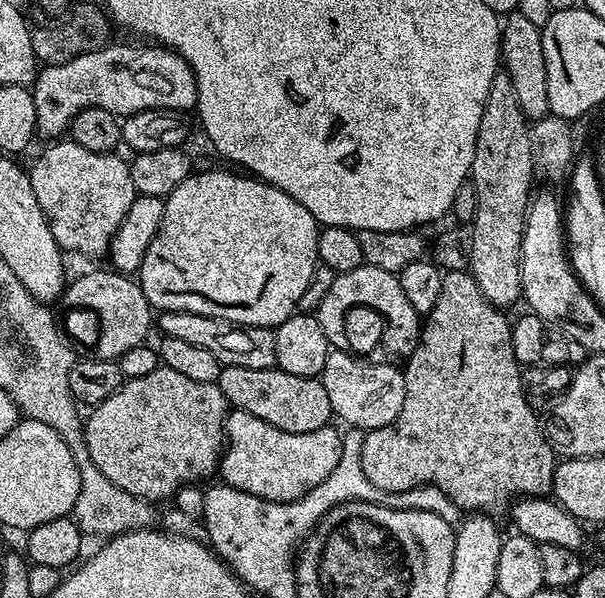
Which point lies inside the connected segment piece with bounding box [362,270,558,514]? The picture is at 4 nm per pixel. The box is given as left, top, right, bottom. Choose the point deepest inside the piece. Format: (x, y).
(466, 428)

